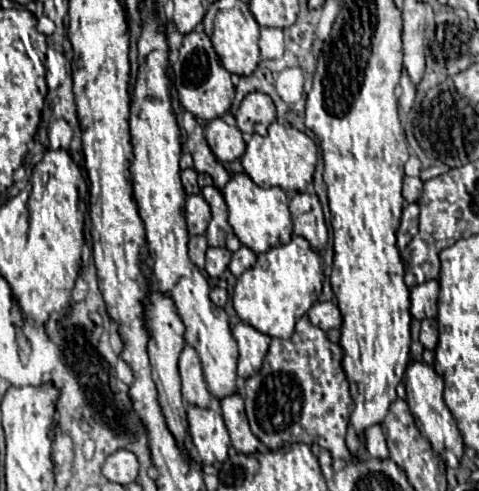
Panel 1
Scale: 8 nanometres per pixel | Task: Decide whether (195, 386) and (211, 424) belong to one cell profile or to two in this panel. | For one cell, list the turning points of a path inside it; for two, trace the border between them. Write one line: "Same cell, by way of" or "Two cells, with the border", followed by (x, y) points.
Two cells, with the border (186, 404), (194, 404), (201, 408), (214, 407)

